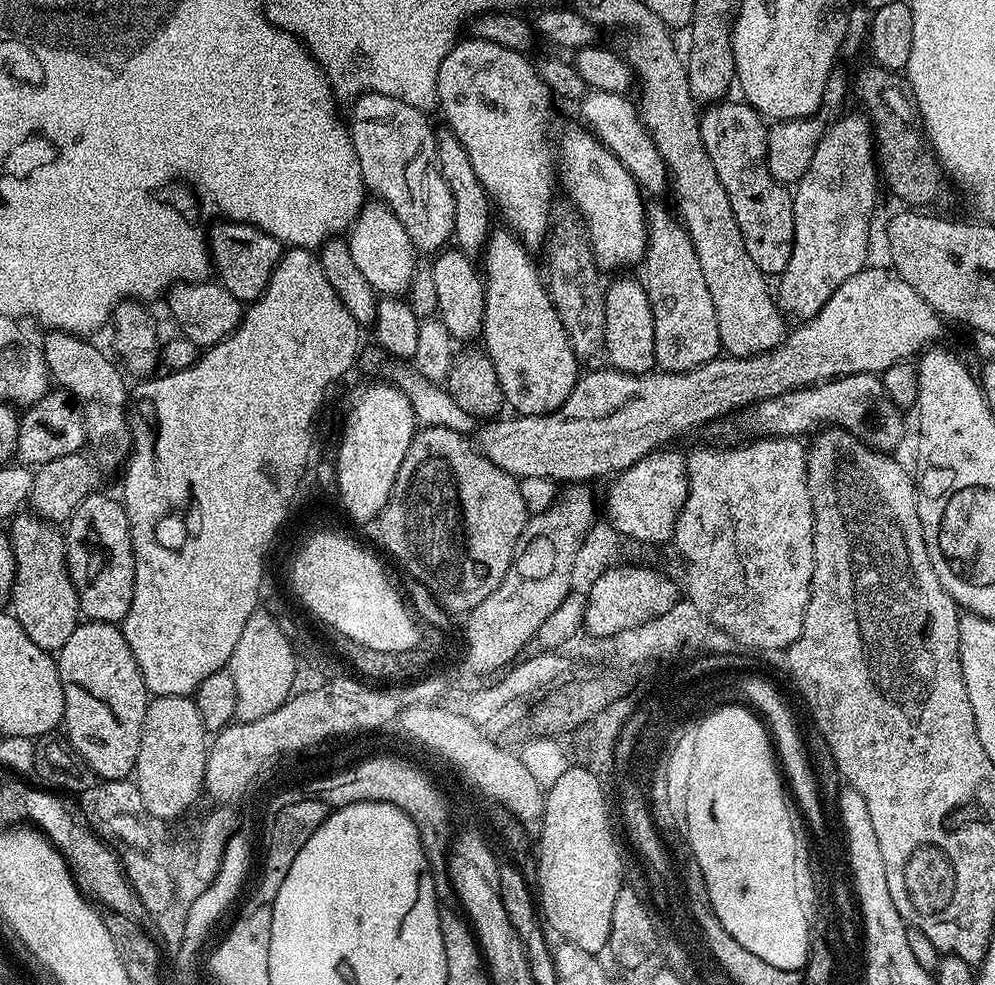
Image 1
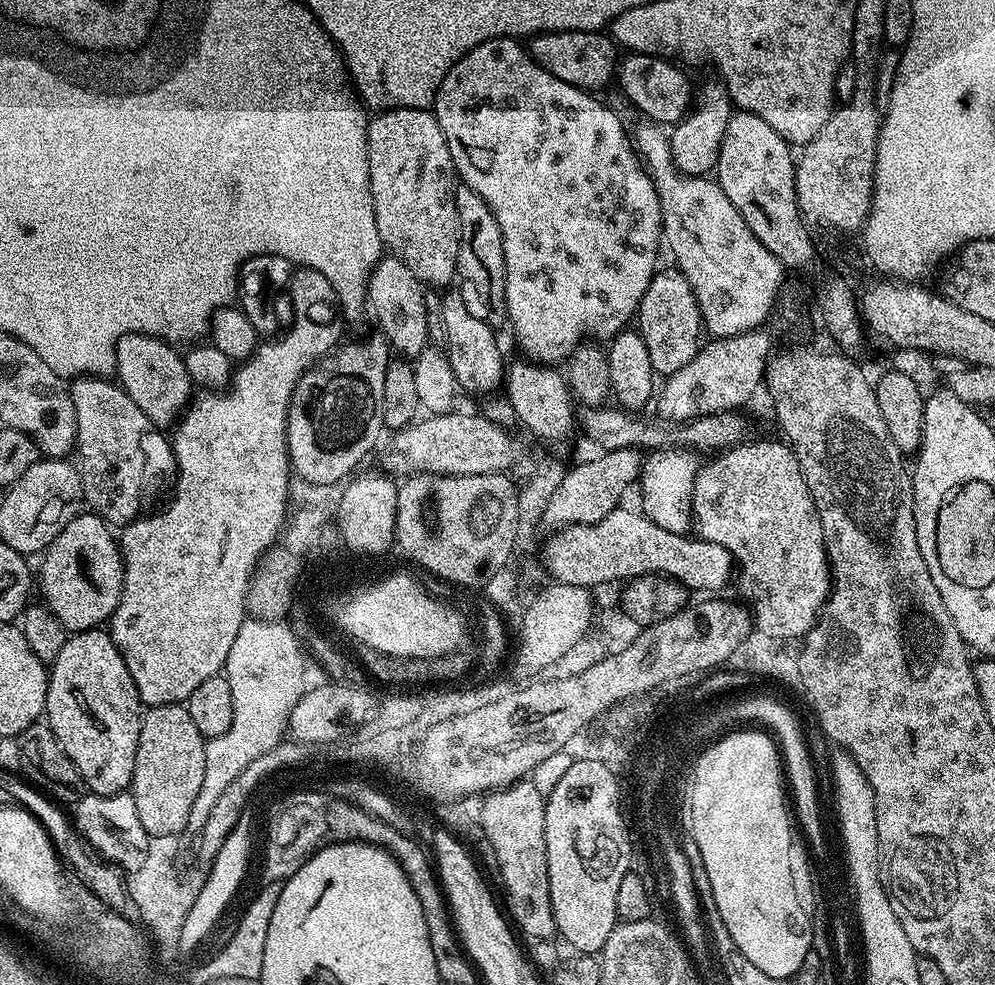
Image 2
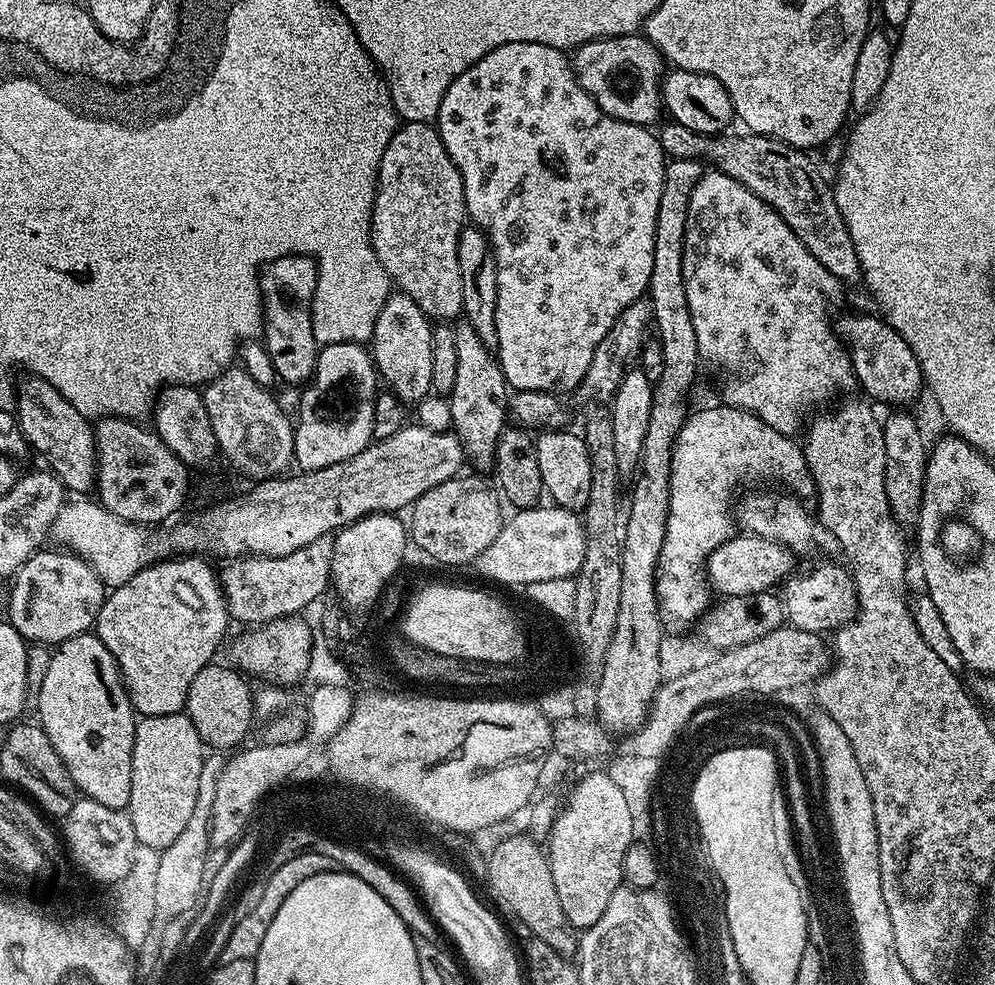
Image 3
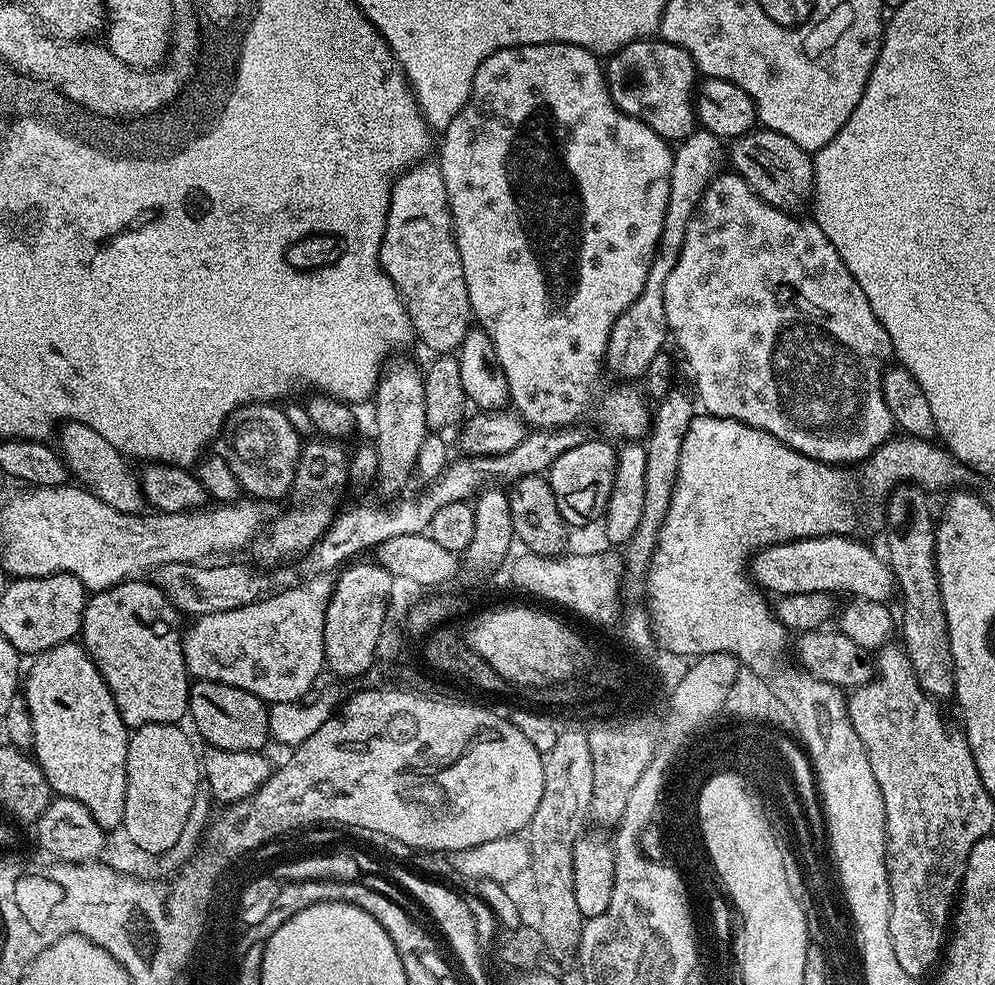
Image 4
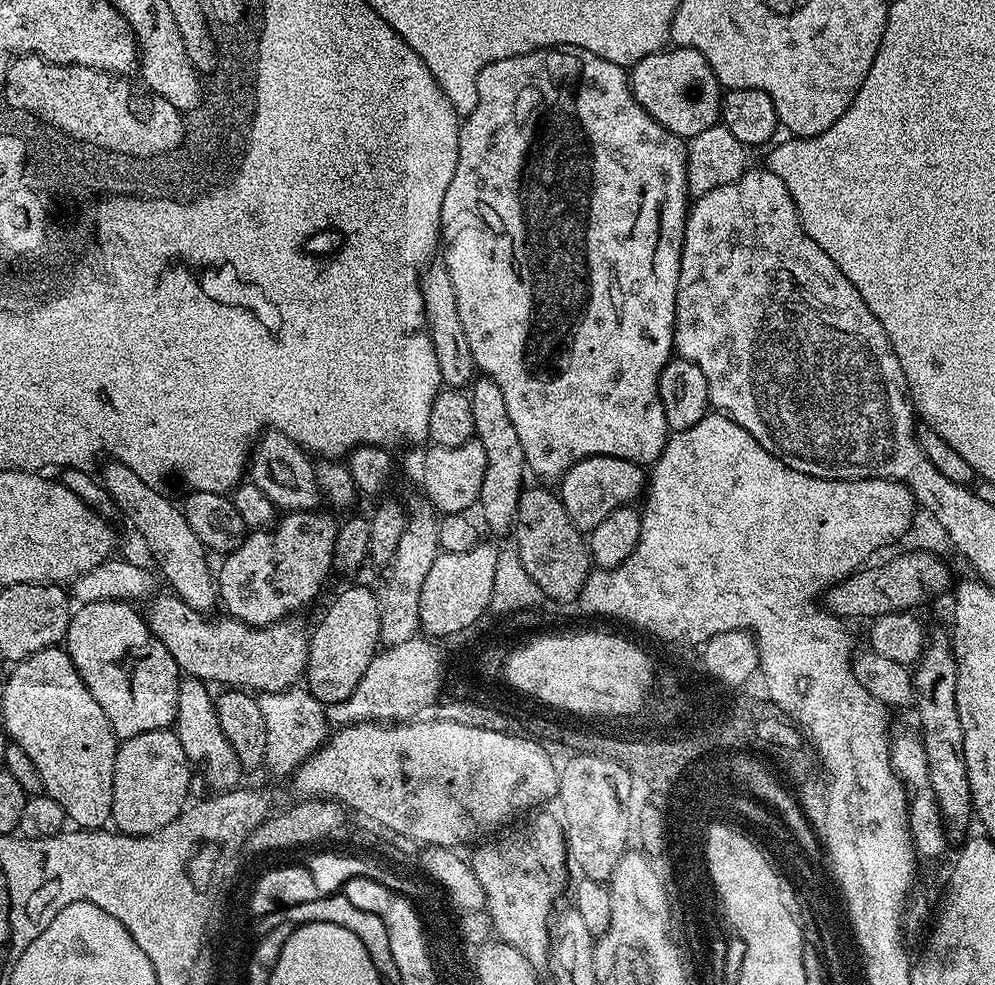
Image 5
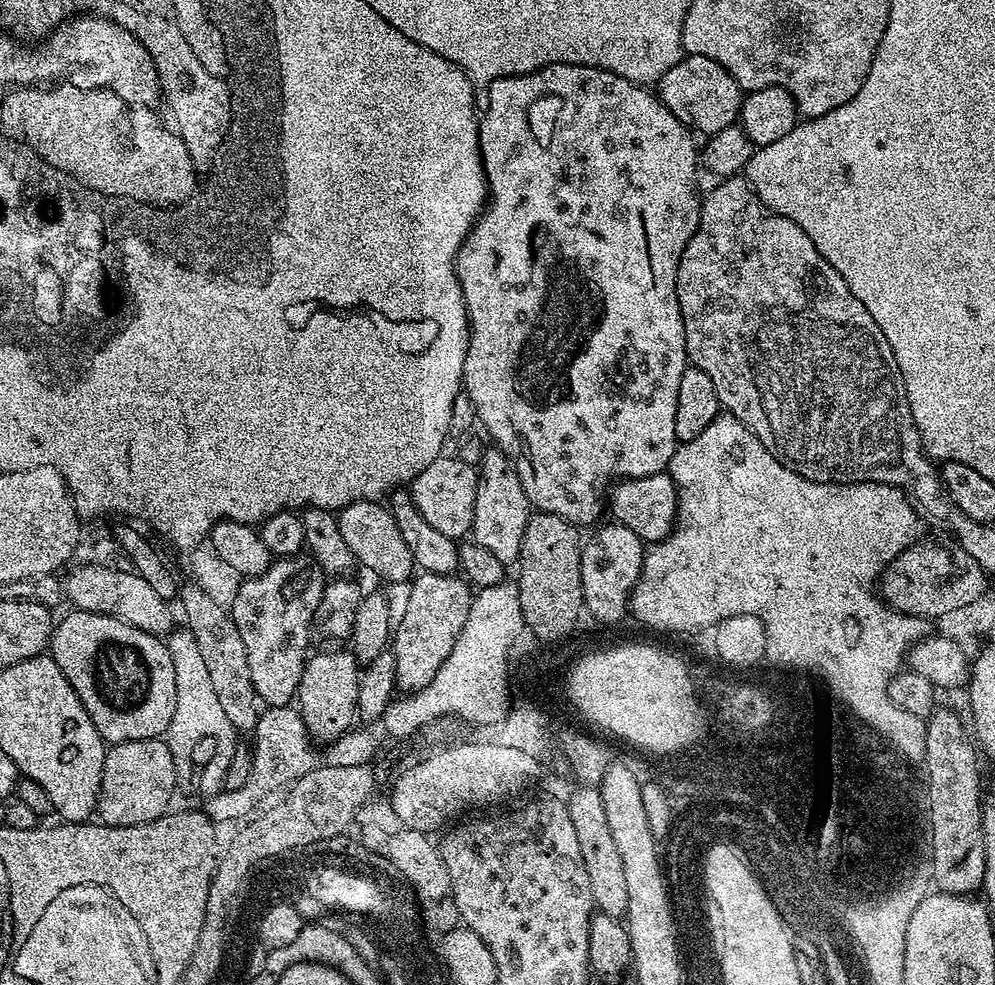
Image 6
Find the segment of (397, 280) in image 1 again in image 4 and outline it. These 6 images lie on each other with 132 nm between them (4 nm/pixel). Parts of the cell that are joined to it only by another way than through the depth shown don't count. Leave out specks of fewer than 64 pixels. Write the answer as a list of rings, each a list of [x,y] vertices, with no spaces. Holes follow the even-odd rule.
[[[400,354],[391,357],[385,364],[377,384],[374,405],[376,404],[376,437],[374,443],[378,450],[379,470],[377,483],[388,498],[398,493],[413,477],[418,451],[422,442],[430,434],[426,422],[426,400],[423,373]]]

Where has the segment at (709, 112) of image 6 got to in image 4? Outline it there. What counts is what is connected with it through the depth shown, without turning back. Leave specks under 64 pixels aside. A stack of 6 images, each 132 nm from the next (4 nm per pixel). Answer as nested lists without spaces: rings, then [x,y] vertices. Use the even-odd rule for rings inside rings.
[[[659,38],[635,40],[607,57],[604,79],[616,105],[626,115],[648,124],[662,139],[679,142],[697,131],[694,93],[698,88],[698,73],[686,50]]]

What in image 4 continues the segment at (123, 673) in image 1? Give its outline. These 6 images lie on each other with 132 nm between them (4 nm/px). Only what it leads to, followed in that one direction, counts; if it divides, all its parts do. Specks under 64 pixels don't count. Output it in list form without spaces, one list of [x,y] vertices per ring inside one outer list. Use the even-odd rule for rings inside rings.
[[[80,642],[54,646],[39,653],[31,664],[32,669],[29,672],[27,669],[26,679],[22,684],[22,695],[28,703],[30,722],[34,726],[31,751],[40,764],[42,774],[46,774],[46,782],[50,782],[56,796],[82,802],[82,806],[90,810],[94,822],[98,822],[100,828],[119,829],[124,823],[126,810],[126,754],[130,730],[122,722],[118,706],[114,706],[114,698],[98,666],[88,657],[88,651]]]

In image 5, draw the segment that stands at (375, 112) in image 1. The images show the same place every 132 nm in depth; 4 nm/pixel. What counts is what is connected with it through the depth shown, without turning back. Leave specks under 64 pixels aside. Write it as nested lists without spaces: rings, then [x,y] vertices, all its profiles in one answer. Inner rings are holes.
[[[436,266],[423,273],[420,293],[424,299],[424,318],[426,331],[432,340],[434,354],[438,358],[441,385],[449,388],[467,389],[471,385],[478,369],[474,354],[470,354],[470,342],[466,342],[466,330],[462,330],[462,318],[458,318],[458,302],[450,274],[443,266]]]

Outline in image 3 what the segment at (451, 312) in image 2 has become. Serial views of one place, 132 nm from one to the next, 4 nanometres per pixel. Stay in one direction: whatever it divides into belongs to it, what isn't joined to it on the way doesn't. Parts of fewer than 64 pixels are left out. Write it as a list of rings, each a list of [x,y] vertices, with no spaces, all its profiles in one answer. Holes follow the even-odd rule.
[[[466,322],[457,323],[455,330],[456,349],[458,350],[458,370],[454,374],[452,391],[447,397],[450,414],[452,415],[451,431],[459,438],[460,445],[464,447],[465,457],[470,461],[470,464],[476,467],[473,469],[491,469],[496,458],[496,444],[500,441],[500,436],[506,427],[506,419],[509,417],[508,398],[510,389],[500,369],[500,361],[494,355],[493,349],[487,348],[482,342],[482,338],[478,338],[478,334]]]

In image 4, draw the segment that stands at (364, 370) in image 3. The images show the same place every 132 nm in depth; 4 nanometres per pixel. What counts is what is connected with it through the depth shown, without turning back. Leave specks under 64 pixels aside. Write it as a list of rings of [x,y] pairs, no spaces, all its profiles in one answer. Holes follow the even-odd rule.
[[[312,438],[301,447],[294,488],[297,493],[299,491],[316,492],[316,496],[294,505],[289,512],[282,513],[273,524],[271,521],[256,537],[250,552],[253,552],[261,560],[261,562],[259,561],[261,565],[280,564],[283,560],[294,559],[295,556],[303,557],[315,546],[316,541],[322,538],[322,534],[332,524],[338,511],[332,492],[338,491],[343,484],[349,483],[349,453],[346,448],[344,452],[342,445],[344,444],[339,439]]]

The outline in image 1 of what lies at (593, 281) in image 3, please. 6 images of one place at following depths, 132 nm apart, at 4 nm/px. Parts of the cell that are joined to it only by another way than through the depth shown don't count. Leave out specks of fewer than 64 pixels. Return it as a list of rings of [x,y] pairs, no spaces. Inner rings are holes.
[[[471,38],[461,39],[450,50],[450,54],[446,54],[446,58],[442,58],[442,66],[438,70],[438,82],[436,83],[436,98],[439,111],[444,111],[443,123],[452,129],[458,142],[462,142],[462,146],[466,146],[466,154],[470,154],[470,163],[474,165],[474,174],[478,174],[478,182],[482,182],[482,186],[489,192],[495,207],[499,211],[500,208],[504,211],[505,221],[503,220],[503,223],[511,231],[517,233],[529,249],[536,250],[540,243],[541,247],[549,235],[550,213],[554,208],[552,191],[556,188],[556,156],[552,153],[551,142],[548,141],[552,136],[552,108],[548,103],[553,102],[554,96],[539,74],[535,72],[533,61],[523,52],[506,50],[506,46],[498,46],[498,42],[486,42]],[[576,124],[560,136],[560,180],[576,203],[574,208],[591,241],[593,258],[604,270],[639,265],[648,245],[646,200],[643,200],[642,189],[601,140]]]

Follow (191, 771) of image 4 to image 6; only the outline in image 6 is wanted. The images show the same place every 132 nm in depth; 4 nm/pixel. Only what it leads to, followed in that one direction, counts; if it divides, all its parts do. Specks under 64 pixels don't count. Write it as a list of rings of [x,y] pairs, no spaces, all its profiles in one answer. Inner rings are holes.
[[[163,739],[127,740],[113,744],[104,753],[100,801],[96,804],[99,819],[114,827],[132,827],[156,820],[169,811],[172,791],[176,788],[178,765]]]

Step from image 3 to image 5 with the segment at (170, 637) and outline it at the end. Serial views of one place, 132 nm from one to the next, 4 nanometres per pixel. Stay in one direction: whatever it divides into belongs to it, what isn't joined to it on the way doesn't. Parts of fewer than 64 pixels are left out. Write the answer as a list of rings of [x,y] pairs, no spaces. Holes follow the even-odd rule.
[[[123,600],[79,605],[73,611],[66,637],[68,657],[74,662],[86,690],[94,694],[94,702],[102,706],[102,714],[106,714],[117,741],[129,740],[154,730],[171,729],[176,722],[178,690],[182,679],[181,670],[170,650],[166,650],[164,643],[148,629],[147,619],[132,608],[135,607]]]

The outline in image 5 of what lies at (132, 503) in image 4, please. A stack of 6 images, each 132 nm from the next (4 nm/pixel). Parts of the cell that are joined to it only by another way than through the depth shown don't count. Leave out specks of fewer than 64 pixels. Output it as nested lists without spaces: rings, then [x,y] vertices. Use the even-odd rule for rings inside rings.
[[[108,462],[102,483],[110,498],[114,498],[119,515],[128,516],[129,522],[148,543],[148,548],[156,559],[155,567],[163,579],[164,576],[168,579],[168,584],[172,587],[169,589],[178,599],[186,602],[186,606],[205,614],[211,613],[211,608],[218,604],[218,580],[214,575],[214,564],[212,568],[208,561],[208,549],[186,522],[183,507],[179,503],[171,504],[160,493],[161,489],[157,485],[142,482],[142,478],[138,478],[130,466],[119,462]]]

